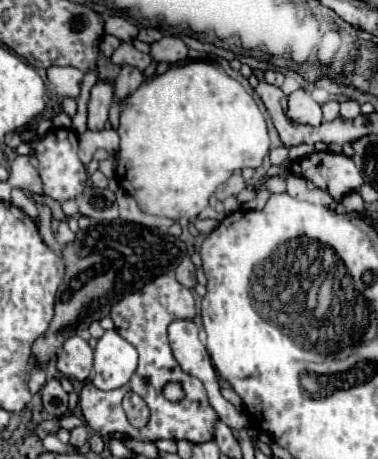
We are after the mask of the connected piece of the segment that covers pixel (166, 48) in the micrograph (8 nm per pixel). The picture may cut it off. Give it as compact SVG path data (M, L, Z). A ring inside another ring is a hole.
M165 36L159 42L151 44L151 56L155 62L183 62L187 58L187 46L175 36Z

